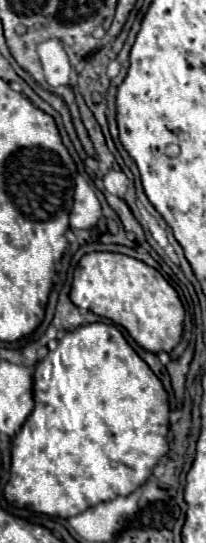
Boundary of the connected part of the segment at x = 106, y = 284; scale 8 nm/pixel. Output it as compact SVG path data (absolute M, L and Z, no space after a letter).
M114 252L84 254L74 270L70 300L114 324L126 328L138 346L148 352L170 352L182 338L184 308L176 290L148 264Z

